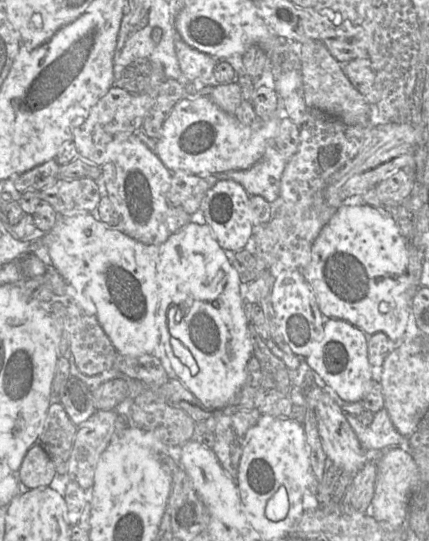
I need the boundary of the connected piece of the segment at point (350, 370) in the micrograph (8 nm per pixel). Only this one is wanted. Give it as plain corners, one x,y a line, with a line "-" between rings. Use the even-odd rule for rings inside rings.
338,319
324,320
322,337
305,358
307,365
346,403
360,401
372,380
367,337
361,330

